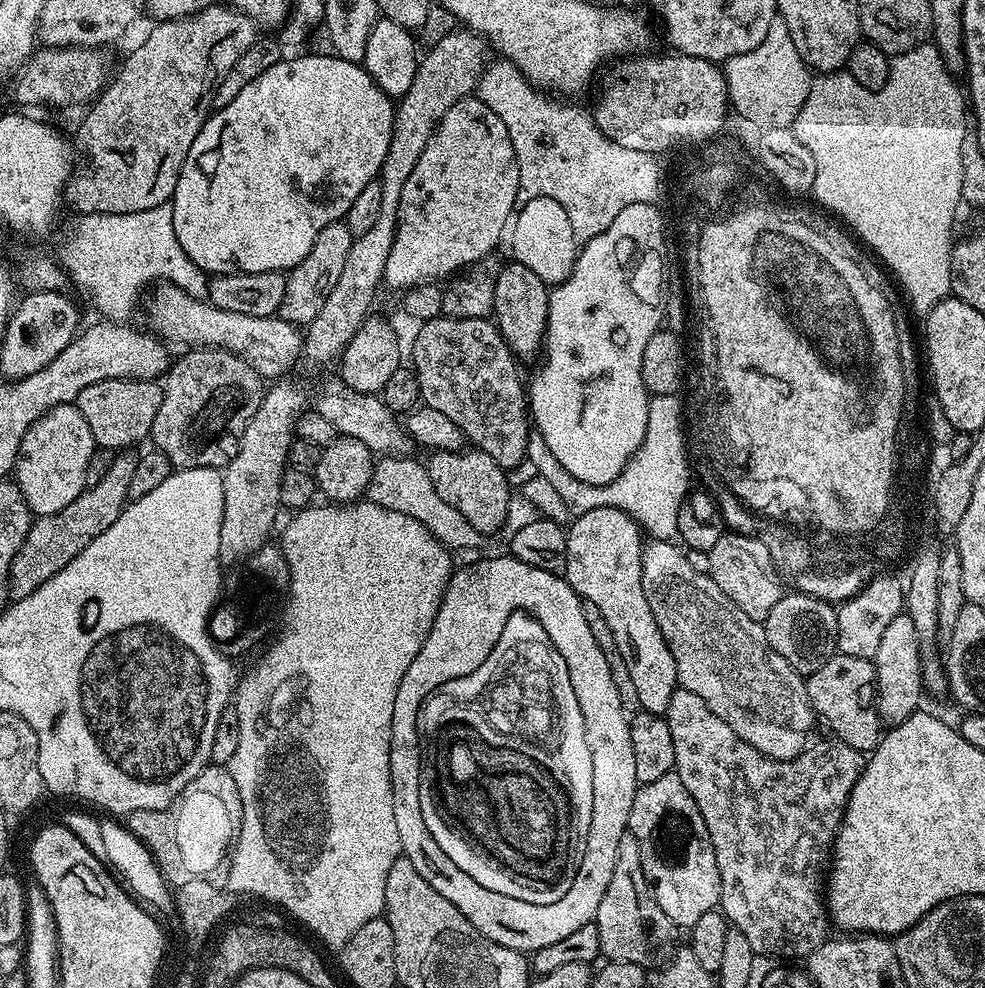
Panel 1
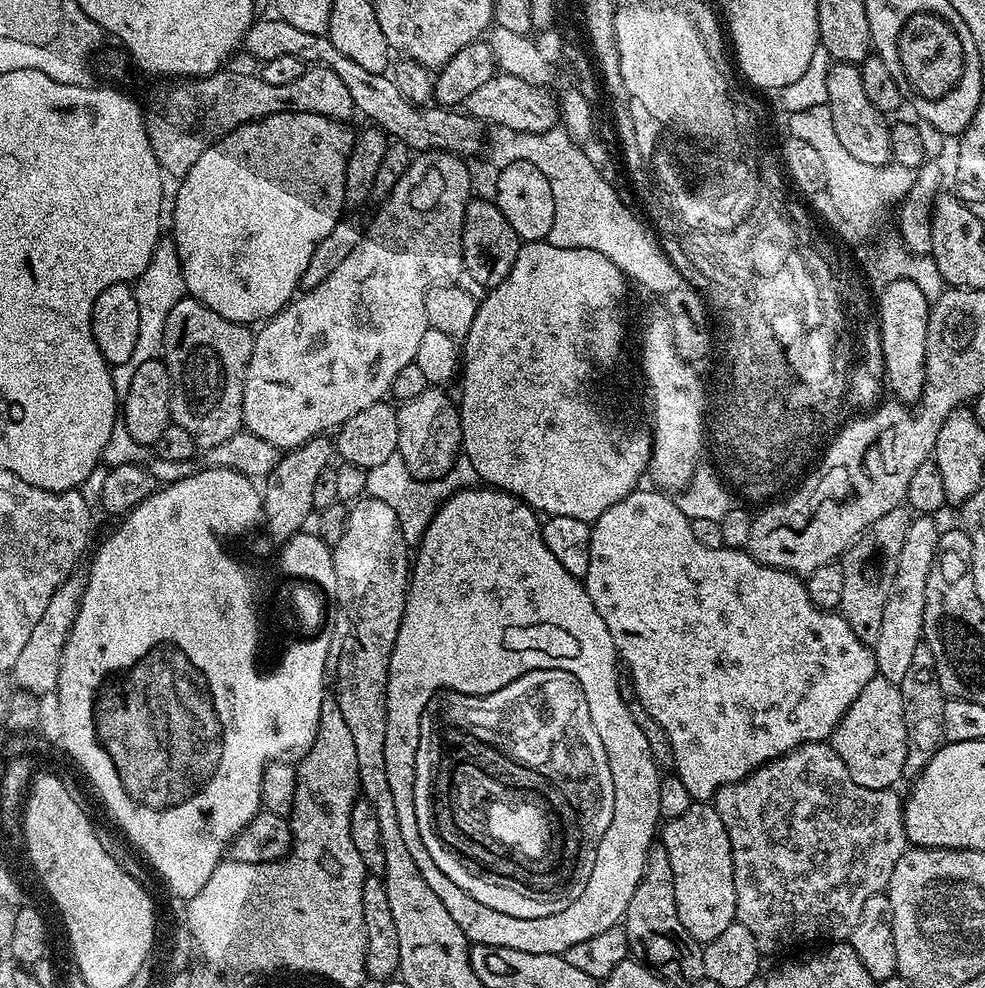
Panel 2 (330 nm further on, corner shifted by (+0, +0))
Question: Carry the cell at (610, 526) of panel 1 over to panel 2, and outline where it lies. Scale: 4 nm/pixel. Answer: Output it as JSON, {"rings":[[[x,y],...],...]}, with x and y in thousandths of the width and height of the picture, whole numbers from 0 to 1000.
{"rings":[[[661,497],[642,498],[636,504],[623,508],[623,512],[615,515],[606,526],[600,527],[599,573],[591,584],[591,590],[599,609],[603,609],[603,617],[611,621],[611,630],[615,630],[615,638],[619,638],[619,646],[628,667],[638,671],[636,680],[642,685],[646,695],[645,707],[652,711],[660,727],[664,727],[664,731],[668,731],[668,735],[676,739],[676,747],[680,747],[685,785],[692,787],[704,811],[719,812],[726,807],[733,795],[755,788],[773,773],[789,769],[811,753],[840,750],[867,706],[875,702],[875,694],[879,694],[883,686],[891,683],[889,666],[886,657],[876,652],[867,638],[863,638],[852,618],[829,615],[822,605],[819,590],[807,579],[779,575],[776,571],[771,571],[758,557],[736,554],[721,557],[721,553],[713,553],[713,549],[705,545],[703,527],[696,520],[692,520],[689,509],[673,497]]]}

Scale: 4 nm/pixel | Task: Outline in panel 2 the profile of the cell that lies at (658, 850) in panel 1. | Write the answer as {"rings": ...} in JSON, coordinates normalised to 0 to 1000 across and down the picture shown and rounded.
{"rings":[[[705,812],[701,820],[688,824],[688,828],[673,831],[672,853],[680,867],[680,881],[684,881],[684,913],[688,917],[688,933],[696,937],[696,945],[704,947],[710,955],[720,955],[722,951],[729,949],[729,945],[733,945],[733,941],[737,941],[737,937],[741,937],[747,931],[745,872],[737,836],[733,836],[733,828],[729,828],[722,813]]]}

